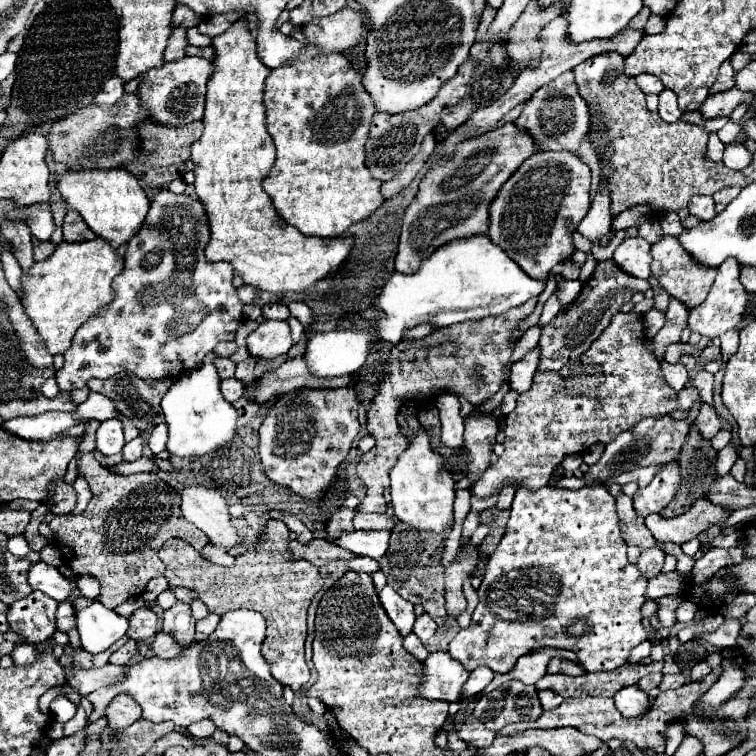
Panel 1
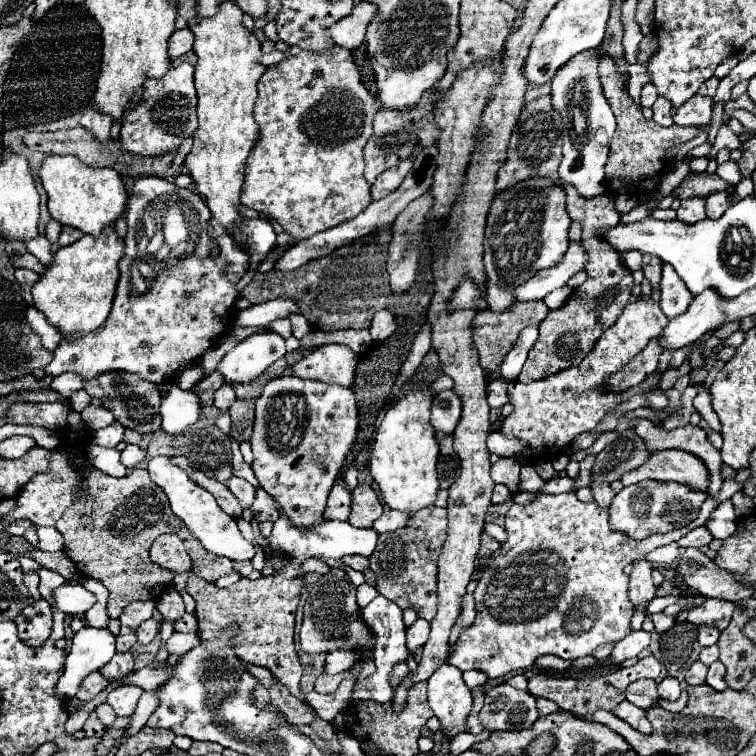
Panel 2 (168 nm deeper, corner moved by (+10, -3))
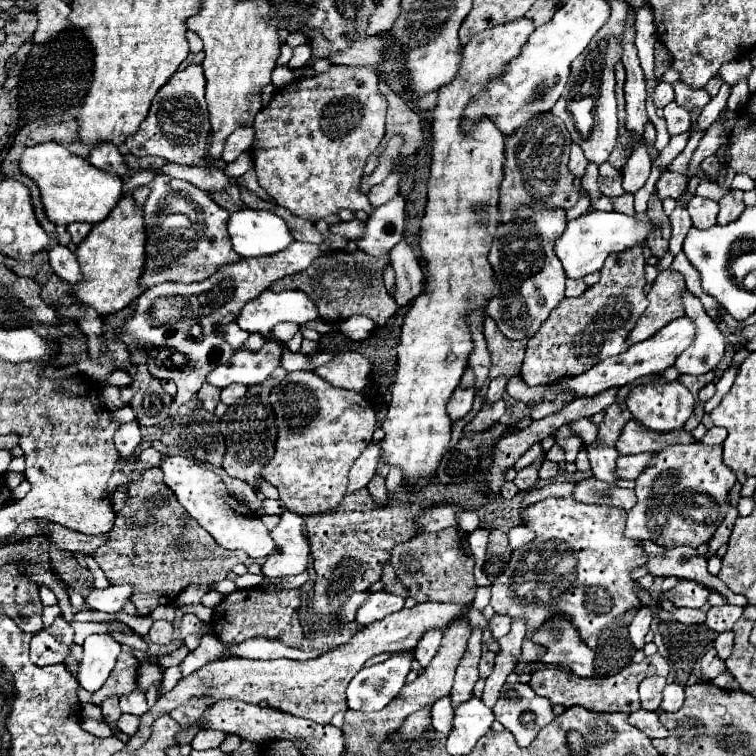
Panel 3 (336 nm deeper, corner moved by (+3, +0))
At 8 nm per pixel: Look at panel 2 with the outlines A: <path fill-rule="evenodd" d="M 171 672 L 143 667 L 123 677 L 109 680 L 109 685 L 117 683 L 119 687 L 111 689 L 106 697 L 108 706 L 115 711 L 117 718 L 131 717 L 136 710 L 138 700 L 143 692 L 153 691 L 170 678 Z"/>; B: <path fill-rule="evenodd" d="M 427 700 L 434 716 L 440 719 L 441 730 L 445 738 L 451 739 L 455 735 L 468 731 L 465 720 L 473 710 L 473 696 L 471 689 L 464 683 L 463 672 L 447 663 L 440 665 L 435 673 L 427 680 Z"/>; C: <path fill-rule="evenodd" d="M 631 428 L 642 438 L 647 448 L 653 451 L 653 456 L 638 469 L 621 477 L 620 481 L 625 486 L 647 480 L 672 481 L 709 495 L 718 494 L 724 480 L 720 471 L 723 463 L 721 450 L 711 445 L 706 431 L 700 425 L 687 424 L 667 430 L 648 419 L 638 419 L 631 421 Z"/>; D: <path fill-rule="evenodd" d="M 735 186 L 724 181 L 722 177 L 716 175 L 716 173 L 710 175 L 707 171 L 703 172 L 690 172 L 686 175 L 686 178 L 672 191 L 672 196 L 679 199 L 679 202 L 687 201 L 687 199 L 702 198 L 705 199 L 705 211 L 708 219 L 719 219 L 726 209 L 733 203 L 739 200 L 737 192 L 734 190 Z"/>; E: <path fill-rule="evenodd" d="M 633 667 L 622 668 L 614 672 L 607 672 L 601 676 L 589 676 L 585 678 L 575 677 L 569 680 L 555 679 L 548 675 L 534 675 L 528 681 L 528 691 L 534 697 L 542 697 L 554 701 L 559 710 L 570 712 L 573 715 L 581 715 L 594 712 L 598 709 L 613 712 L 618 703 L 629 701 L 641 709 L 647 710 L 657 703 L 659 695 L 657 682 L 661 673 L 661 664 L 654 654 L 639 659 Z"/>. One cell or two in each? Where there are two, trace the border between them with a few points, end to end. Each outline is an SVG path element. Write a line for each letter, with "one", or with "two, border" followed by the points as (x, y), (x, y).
A: two, border (119, 686), (123, 683), (137, 684), (143, 691)
B: one
C: two, border (653, 452), (662, 449), (681, 449), (695, 454), (703, 462), (709, 473), (709, 493)
D: two, border (733, 190), (714, 192), (704, 198)
E: two, border (655, 680), (652, 677), (634, 680), (625, 689), (624, 695), (626, 699)

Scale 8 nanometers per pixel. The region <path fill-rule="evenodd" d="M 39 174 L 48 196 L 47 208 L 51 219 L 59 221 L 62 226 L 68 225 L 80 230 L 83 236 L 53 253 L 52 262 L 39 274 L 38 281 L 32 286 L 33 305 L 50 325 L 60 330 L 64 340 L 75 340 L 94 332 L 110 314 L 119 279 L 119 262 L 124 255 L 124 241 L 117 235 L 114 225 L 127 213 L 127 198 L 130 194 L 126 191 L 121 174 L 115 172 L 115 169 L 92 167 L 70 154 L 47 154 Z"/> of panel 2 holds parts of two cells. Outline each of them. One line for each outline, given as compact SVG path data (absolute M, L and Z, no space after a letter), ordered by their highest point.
M47 154L39 169L43 188L47 193L47 208L51 219L63 225L74 227L82 234L99 236L107 226L114 226L122 215L127 213L127 198L130 194L126 191L121 174L112 168L97 168L82 163L77 157L70 154Z
M107 226L99 236L83 234L81 239L60 247L53 253L53 260L46 266L38 281L32 286L33 305L46 321L60 330L64 340L75 340L84 334L94 332L98 329L110 314L115 289L119 279L119 262L124 255L124 241L119 238L114 226Z

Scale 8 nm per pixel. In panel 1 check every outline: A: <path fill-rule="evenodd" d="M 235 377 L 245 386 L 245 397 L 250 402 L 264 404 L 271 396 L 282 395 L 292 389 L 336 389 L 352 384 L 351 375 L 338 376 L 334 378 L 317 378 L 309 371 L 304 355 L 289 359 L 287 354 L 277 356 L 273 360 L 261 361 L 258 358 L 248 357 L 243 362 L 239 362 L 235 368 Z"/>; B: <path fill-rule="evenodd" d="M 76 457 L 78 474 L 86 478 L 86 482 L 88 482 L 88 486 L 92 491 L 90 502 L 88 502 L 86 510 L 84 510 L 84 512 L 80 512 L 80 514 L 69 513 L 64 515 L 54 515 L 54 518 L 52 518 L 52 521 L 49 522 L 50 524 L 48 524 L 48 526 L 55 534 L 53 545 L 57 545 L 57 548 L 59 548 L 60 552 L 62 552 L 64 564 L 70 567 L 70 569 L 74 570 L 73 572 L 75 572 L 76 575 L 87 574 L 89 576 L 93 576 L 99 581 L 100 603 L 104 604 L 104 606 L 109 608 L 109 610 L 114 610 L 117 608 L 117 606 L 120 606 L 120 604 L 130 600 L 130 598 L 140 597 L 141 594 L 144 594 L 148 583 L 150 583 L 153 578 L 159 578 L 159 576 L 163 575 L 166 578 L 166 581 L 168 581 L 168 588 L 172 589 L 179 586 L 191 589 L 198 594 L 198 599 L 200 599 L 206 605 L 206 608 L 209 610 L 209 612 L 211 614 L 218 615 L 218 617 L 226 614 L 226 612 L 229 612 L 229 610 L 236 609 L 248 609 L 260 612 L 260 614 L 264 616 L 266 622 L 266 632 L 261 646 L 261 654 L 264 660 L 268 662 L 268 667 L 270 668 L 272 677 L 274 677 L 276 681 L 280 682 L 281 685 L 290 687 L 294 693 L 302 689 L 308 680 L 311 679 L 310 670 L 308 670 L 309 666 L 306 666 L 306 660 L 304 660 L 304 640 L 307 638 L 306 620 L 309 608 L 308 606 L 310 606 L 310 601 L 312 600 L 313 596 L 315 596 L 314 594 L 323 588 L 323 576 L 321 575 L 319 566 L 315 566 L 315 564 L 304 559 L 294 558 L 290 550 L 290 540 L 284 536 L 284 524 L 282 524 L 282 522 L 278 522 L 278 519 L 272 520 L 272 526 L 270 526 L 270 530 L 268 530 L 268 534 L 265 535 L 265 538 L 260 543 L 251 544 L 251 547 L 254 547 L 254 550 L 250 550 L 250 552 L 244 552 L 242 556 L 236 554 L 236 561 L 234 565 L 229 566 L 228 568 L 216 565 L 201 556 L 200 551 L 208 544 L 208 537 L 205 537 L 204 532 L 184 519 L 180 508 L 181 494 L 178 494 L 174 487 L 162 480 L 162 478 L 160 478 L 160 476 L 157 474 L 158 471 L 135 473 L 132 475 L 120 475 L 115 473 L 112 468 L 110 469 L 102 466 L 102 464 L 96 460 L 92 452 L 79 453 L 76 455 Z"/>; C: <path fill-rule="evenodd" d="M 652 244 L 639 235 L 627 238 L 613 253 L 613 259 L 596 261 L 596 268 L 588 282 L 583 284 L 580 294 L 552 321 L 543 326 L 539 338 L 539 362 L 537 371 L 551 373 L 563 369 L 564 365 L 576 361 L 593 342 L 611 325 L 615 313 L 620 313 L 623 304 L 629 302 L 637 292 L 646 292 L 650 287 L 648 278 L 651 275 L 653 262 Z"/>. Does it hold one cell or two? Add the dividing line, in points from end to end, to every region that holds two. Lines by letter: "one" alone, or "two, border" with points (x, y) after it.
A: two, border (289, 359), (270, 372), (267, 372), (255, 384), (254, 398), (257, 401)
B: two, border (199, 551), (185, 539), (171, 537), (158, 551), (159, 559), (164, 567), (163, 574)
C: two, border (613, 258), (627, 273), (647, 280)

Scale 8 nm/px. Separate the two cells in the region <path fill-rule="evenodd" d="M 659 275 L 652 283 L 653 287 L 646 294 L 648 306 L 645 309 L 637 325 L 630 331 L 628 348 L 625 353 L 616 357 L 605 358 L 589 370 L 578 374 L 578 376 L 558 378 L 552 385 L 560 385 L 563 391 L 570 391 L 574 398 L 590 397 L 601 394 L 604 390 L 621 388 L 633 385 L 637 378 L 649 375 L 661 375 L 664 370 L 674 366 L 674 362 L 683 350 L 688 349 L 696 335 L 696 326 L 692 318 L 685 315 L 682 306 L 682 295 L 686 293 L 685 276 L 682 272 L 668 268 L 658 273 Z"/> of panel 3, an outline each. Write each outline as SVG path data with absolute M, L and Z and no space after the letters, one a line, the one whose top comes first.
M671 268L658 274L652 283L653 287L646 294L648 306L626 339L630 347L651 338L673 319L685 315L682 306L682 295L688 291L685 287L685 276Z
M687 315L680 316L653 334L651 338L645 339L644 342L637 342L637 345L631 345L625 353L616 357L605 358L578 376L558 378L557 381L552 382L552 385L560 385L563 391L573 393L574 398L597 396L604 390L619 389L622 386L627 386L627 384L633 385L637 378L661 375L664 370L674 366L678 356L683 350L688 349L695 335L696 326L692 318L688 318Z

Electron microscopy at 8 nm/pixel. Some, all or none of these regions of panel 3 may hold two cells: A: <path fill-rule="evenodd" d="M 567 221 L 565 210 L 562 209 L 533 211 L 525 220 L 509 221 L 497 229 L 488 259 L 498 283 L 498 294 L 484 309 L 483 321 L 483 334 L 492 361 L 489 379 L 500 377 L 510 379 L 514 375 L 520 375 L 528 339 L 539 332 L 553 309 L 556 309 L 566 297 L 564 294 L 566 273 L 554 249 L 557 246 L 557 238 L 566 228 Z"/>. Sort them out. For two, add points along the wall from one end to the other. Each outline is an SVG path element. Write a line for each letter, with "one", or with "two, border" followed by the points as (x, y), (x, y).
A: two, border (485, 316), (488, 315), (506, 337), (518, 340), (522, 338), (527, 339)

